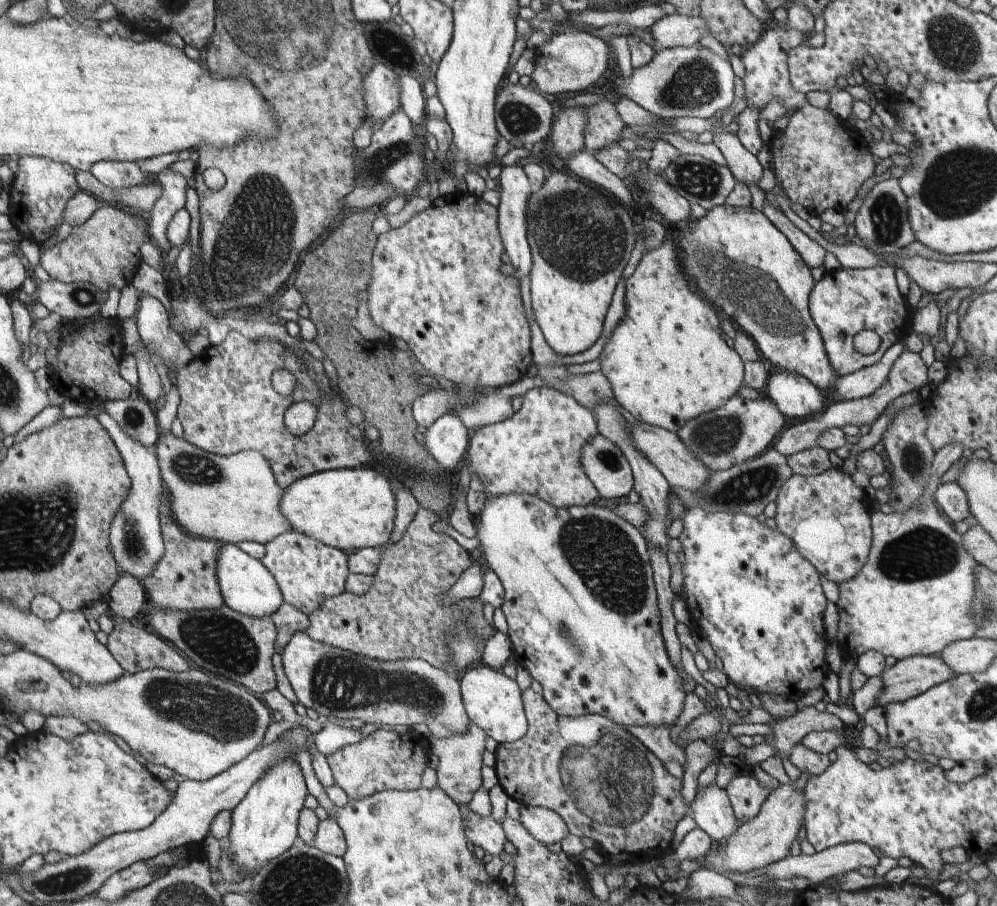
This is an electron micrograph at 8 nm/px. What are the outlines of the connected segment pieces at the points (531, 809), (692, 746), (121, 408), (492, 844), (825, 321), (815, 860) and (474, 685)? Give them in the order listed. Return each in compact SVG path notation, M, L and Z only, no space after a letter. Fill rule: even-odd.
M522 805L519 821L528 833L547 846L558 844L570 833L565 820L557 812L540 805Z
M704 740L692 741L683 747L685 752L685 767L683 768L682 796L686 804L690 806L695 799L698 786L698 776L710 764L715 752Z
M131 396L127 399L114 399L101 404L106 411L127 435L137 443L150 449L158 438L158 425L155 411L152 406L140 396Z
M470 811L465 820L466 838L492 856L499 855L507 841L501 823L490 816L480 816Z
M878 265L866 269L838 269L825 272L811 290L809 311L812 320L819 328L829 363L835 375L841 377L876 364L892 344L904 340L912 332L914 309L910 309L906 297L898 291L895 269L891 266ZM858 330L874 330L882 344L880 348L864 356L860 354L852 338Z
M863 842L844 843L834 845L824 849L814 855L790 854L786 858L773 862L766 867L766 876L769 880L791 880L792 878L806 878L812 884L828 882L830 876L835 877L848 871L856 871L862 866L863 868L874 868L880 862L880 857L874 853L871 846Z
M476 664L470 666L466 672L460 674L461 697L464 699L465 711L469 715L472 724L481 728L487 736L491 736L498 743L509 743L522 738L527 731L527 718L523 707L522 693L516 679L510 680L510 677L502 672L496 672L494 667L486 664Z

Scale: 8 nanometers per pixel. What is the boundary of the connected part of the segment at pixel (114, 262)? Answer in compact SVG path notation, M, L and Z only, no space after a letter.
M101 203L98 210L71 234L48 248L40 258L40 264L48 274L60 281L86 281L108 291L108 284L120 290L130 285L136 268L140 266L140 244L151 241L146 234L144 215L127 213L123 209Z

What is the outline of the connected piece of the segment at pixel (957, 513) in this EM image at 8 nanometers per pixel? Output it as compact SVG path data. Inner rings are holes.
M956 481L940 484L934 496L940 512L952 524L970 516L966 493L957 485Z

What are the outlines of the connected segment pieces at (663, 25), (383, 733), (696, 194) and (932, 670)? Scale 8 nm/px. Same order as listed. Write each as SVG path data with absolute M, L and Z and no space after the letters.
M676 12L670 15L664 15L660 20L648 28L648 30L653 38L652 48L655 52L676 47L695 46L704 35L710 34L707 30L707 22L702 17L687 17L679 15Z
M382 726L360 742L343 746L326 758L335 784L347 793L349 799L360 800L382 791L409 791L422 787L430 753L430 740L422 734L401 735L389 726Z
M680 155L662 174L691 205L700 205L707 211L715 206L724 205L728 195L736 186L737 180L727 166L714 163L700 155Z
M916 655L897 660L881 674L882 688L876 706L901 703L956 674L938 655Z

